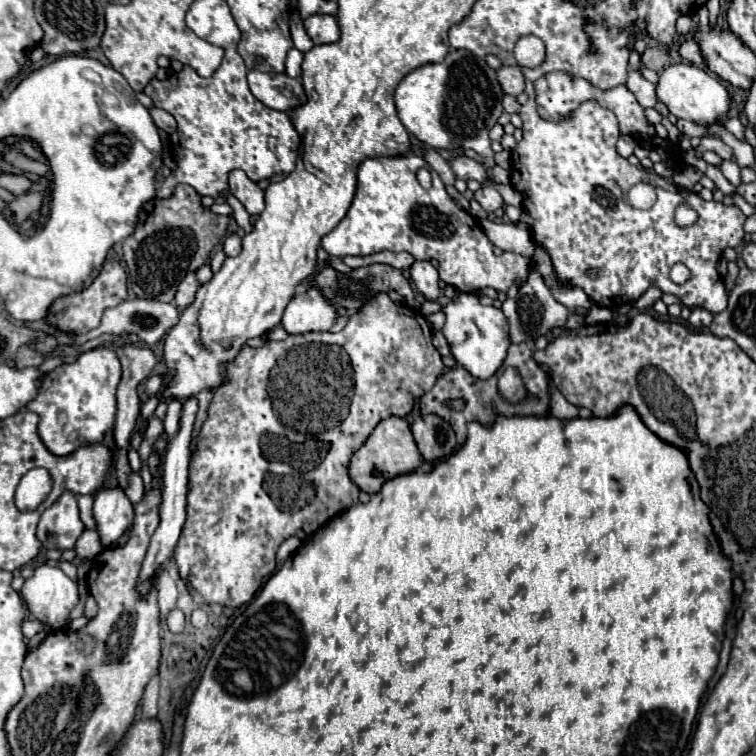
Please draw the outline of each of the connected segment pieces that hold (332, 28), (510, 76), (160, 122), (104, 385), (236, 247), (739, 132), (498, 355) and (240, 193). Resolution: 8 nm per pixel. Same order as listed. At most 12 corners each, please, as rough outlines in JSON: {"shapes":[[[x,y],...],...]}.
{"shapes":[[[314,14],[304,26],[316,46],[340,38],[334,16]],[[500,66],[496,70],[502,92],[518,96],[524,90],[520,68]],[[152,108],[150,114],[158,128],[172,134],[176,130],[174,116]],[[112,348],[44,374],[26,408],[68,456],[114,426]],[[236,234],[224,240],[224,254],[238,256],[240,254],[240,238]],[[728,118],[724,128],[738,140],[744,138],[744,124],[736,118]],[[458,294],[442,332],[456,362],[490,378],[510,344],[502,310]],[[242,170],[228,186],[250,216],[264,210],[264,192]]]}

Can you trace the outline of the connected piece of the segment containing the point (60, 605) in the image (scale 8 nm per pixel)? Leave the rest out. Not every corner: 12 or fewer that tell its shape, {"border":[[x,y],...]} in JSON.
{"border":[[62,568],[34,570],[20,594],[32,616],[64,628],[78,604]]}

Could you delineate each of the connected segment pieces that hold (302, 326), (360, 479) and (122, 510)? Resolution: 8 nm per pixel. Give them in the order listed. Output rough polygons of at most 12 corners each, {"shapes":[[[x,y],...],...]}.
{"shapes":[[[320,290],[296,294],[284,314],[288,334],[330,330],[334,306]],[[378,422],[352,456],[350,476],[376,494],[420,468],[410,422]],[[120,488],[96,494],[92,514],[100,544],[130,528],[134,506]]]}

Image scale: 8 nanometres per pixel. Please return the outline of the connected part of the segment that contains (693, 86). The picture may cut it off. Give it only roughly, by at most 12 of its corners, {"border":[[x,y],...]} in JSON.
{"border":[[672,64],[656,84],[674,116],[722,122],[728,90],[694,64]]}

